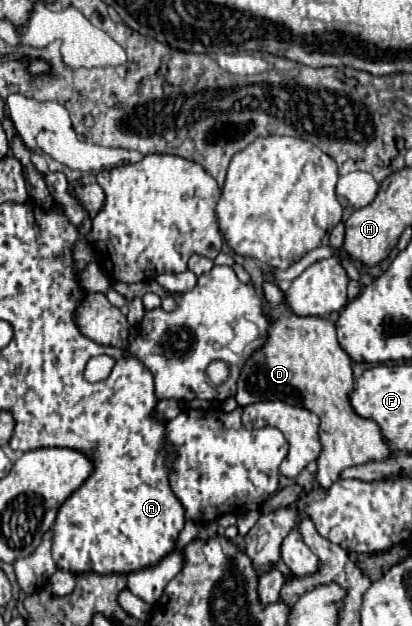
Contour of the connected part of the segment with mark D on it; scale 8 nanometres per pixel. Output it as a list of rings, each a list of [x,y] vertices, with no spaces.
[[[266,279],[262,283],[266,317],[270,319],[266,343],[246,359],[238,377],[238,405],[246,407],[258,401],[284,401],[290,405],[304,407],[320,417],[320,441],[322,453],[318,457],[316,481],[320,487],[330,487],[340,471],[356,463],[382,461],[390,455],[388,445],[382,439],[380,427],[362,419],[350,407],[350,391],[354,389],[354,375],[350,367],[350,357],[340,347],[334,323],[326,317],[316,315],[296,315],[286,303],[284,291]]]

